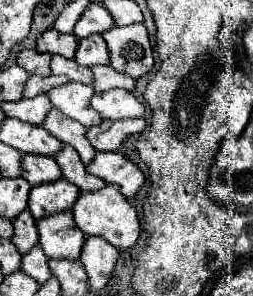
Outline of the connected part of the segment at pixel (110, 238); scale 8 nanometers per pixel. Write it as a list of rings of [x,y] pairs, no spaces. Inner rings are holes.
[[[107,184],[105,188],[97,190],[97,192],[81,192],[71,210],[73,210],[73,220],[77,222],[77,226],[83,234],[105,238],[115,248],[121,248],[121,250],[131,248],[141,234],[135,208],[127,202],[127,198],[113,184]]]

